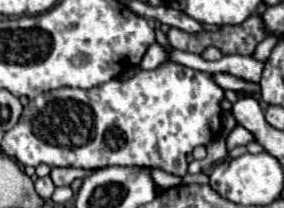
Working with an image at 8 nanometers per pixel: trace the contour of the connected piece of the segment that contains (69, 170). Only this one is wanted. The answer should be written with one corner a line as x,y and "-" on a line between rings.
54,167
52,169
52,175
50,179
54,181
56,187
62,187
62,185
70,185
74,179
84,179
88,177
92,171
84,171
84,169
74,169
74,167
66,167
66,169
60,169
60,167

